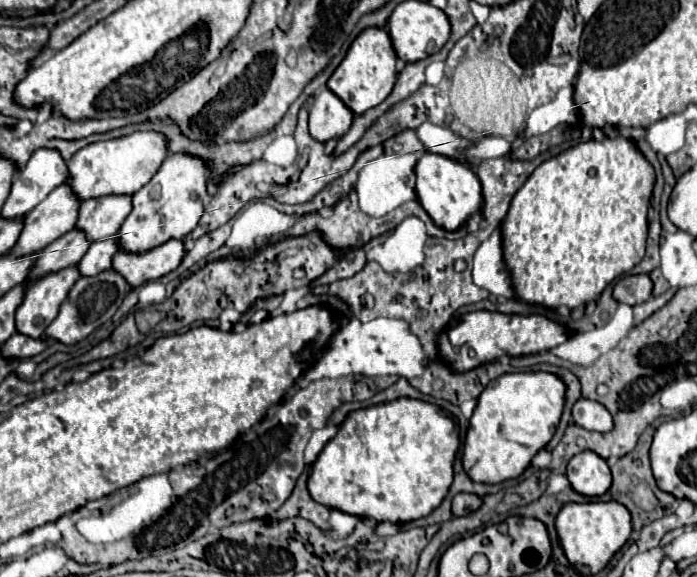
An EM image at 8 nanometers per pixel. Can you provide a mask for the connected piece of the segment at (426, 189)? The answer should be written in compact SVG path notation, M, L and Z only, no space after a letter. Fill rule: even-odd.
M425 151L415 165L415 193L417 201L429 213L433 223L445 231L455 231L463 221L467 221L475 211L481 209L481 183L477 175L461 161Z

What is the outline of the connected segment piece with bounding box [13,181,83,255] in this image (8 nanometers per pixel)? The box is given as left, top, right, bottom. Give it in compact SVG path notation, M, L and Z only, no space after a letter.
M65 181L59 187L55 187L47 199L43 199L27 217L25 217L25 227L23 233L17 241L17 245L13 247L15 255L29 255L29 253L37 253L41 249L45 249L51 241L59 239L63 233L71 231L75 227L75 221L79 219L79 205L83 201L79 201L77 193L71 189L71 183Z

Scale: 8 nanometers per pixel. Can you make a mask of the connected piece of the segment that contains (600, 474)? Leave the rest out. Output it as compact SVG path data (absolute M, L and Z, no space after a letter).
M591 451L575 455L565 471L571 487L587 497L599 497L611 487L611 471L603 457Z

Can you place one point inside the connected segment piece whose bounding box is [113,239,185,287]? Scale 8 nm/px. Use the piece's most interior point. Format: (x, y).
(138, 267)

